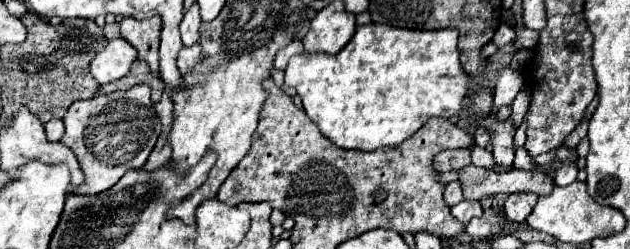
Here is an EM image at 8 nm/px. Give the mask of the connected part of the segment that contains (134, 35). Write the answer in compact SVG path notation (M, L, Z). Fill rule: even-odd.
M154 16L150 20L134 20L124 18L120 22L122 38L130 42L138 50L138 60L144 60L154 76L160 76L158 72L158 44L160 44L160 18Z

